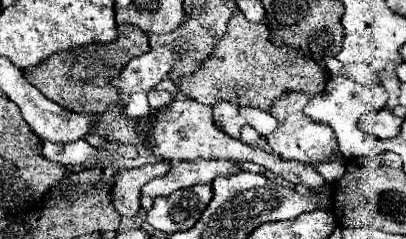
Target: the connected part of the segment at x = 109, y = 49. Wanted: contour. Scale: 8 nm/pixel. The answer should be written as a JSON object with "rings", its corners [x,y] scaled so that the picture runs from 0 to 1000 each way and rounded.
{"rings":[[[320,100],[291,109],[291,159],[266,184],[222,184],[207,201],[177,201],[172,218],[138,218],[118,234],[118,251],[103,251],[99,268],[64,285],[59,318],[64,335],[89,360],[118,418],[177,452],[177,469],[217,469],[217,477],[246,477],[266,452],[300,427],[296,385],[276,360],[276,335],[296,293],[330,243],[355,218],[365,218],[365,151]]]}

